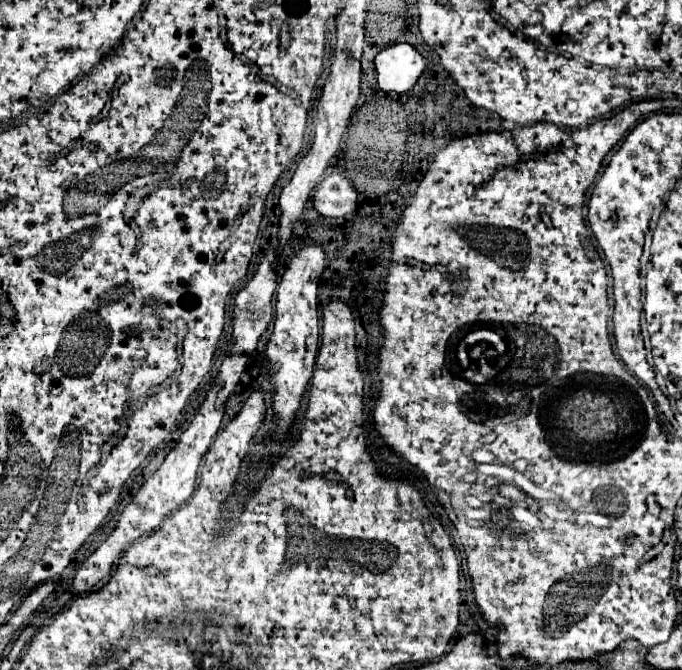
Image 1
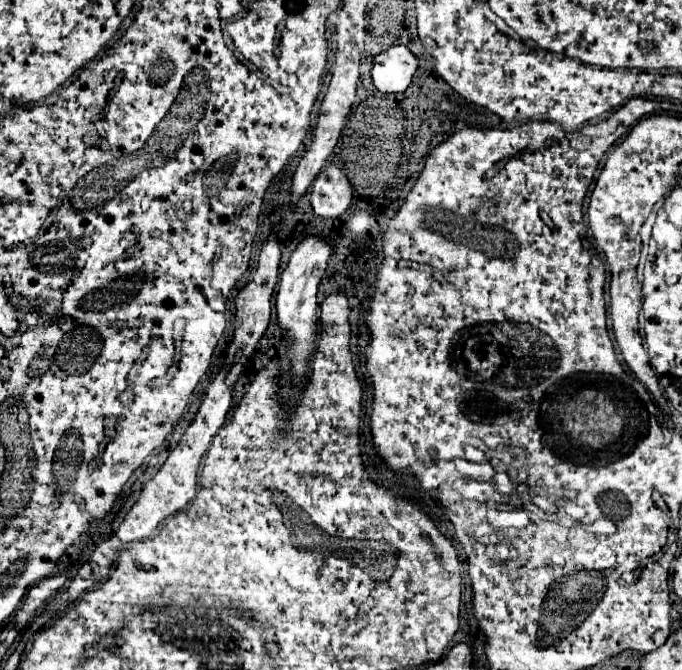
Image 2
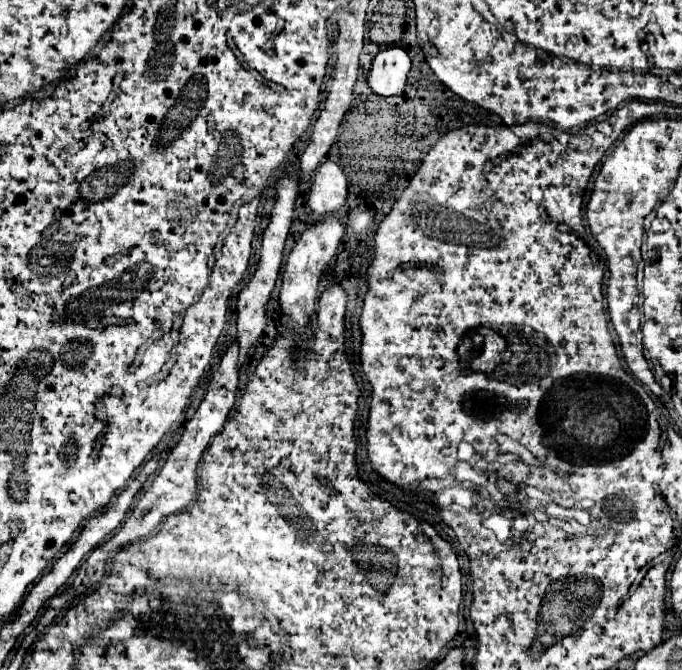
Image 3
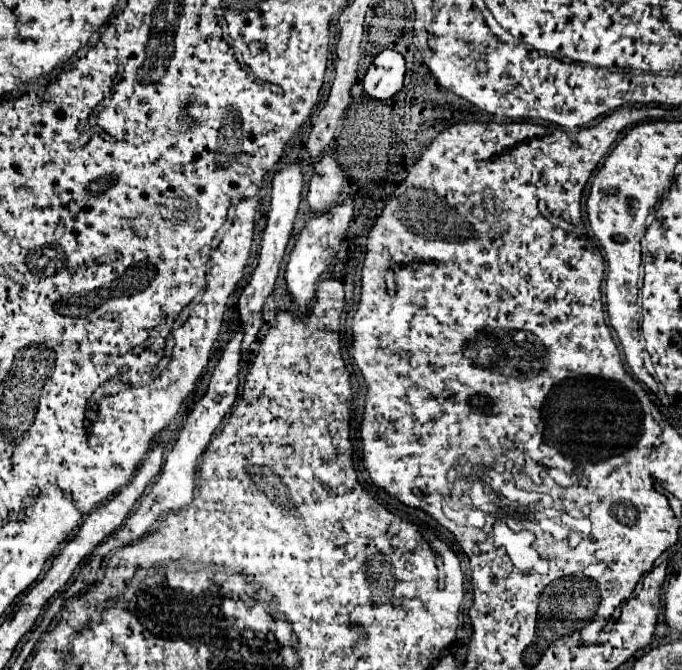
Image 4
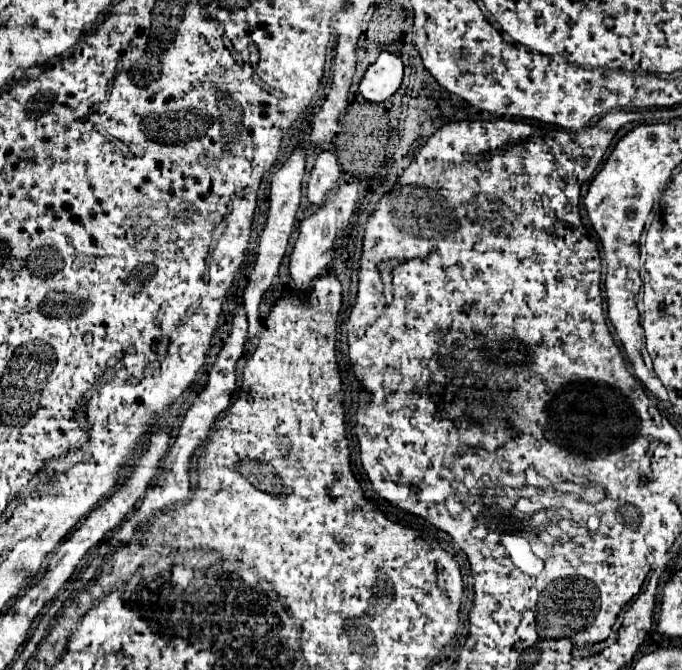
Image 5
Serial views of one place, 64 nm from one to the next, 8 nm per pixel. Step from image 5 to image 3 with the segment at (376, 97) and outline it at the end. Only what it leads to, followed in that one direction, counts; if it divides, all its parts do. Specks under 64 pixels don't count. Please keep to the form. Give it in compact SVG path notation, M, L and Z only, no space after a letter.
M388 48L376 54L368 72L368 86L378 96L400 96L410 72L410 56L404 48Z

